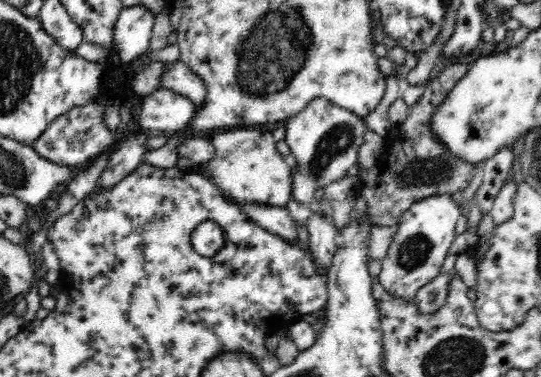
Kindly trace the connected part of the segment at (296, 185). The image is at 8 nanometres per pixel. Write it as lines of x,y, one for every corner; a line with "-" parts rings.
315,98
297,115
285,121
285,144
291,153
286,160
291,166
291,202
308,206
317,189
339,181
359,161
359,149
363,147
368,130
363,116
336,106
325,98

